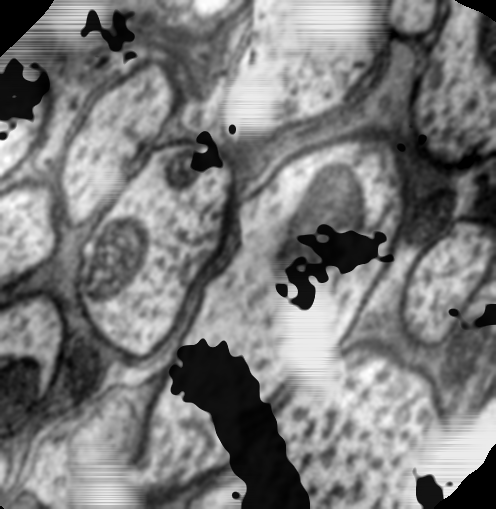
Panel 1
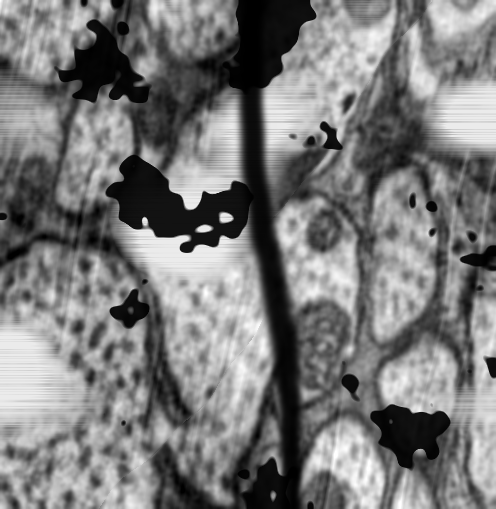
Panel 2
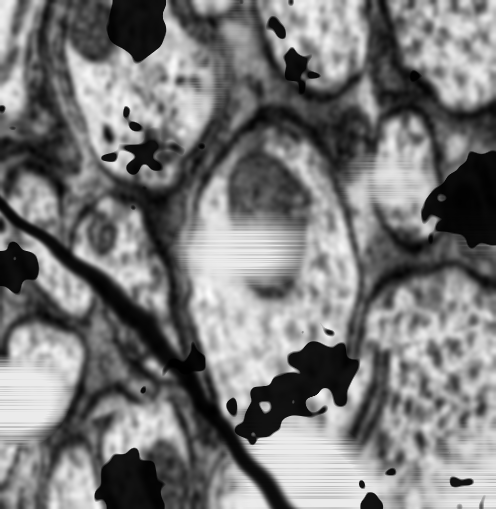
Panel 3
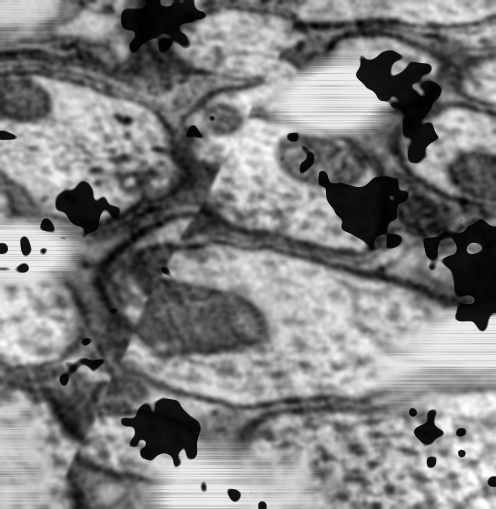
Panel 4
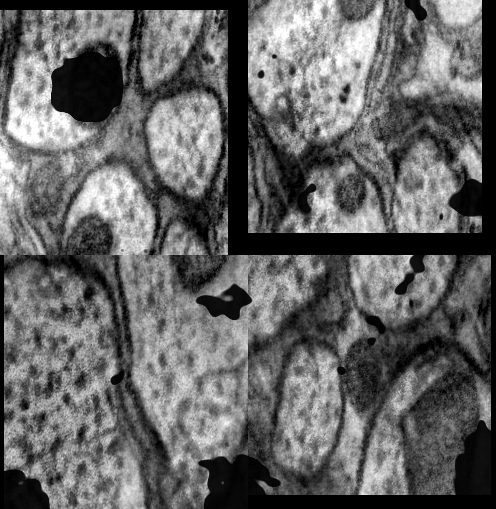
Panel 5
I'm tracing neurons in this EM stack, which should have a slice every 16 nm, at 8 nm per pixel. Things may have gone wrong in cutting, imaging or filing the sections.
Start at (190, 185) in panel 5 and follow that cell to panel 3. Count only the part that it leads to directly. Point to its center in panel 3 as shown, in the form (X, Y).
(44, 362)

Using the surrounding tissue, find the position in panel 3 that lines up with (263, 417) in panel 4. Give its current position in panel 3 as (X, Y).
(369, 298)

